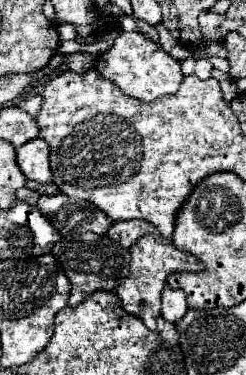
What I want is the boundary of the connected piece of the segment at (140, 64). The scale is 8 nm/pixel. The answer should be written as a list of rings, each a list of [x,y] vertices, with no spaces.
[[[121,32],[115,44],[107,52],[97,56],[95,70],[101,78],[113,82],[123,94],[145,102],[173,94],[175,90],[179,90],[179,84],[183,80],[181,64],[139,32]]]

